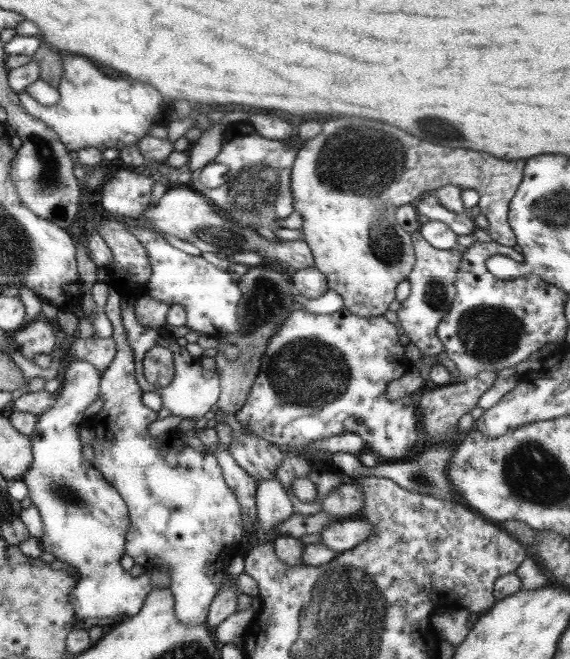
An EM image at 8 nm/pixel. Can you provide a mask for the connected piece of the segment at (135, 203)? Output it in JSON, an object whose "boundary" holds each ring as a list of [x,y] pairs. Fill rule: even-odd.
{"boundary":[[[120,169],[101,184],[100,203],[104,214],[130,220],[141,217],[149,206],[154,177],[143,170]]]}

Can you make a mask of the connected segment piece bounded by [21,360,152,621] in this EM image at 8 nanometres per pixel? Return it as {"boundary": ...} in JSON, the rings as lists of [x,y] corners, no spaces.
{"boundary":[[[72,361],[64,368],[63,381],[55,393],[56,400],[49,410],[37,415],[37,422],[30,436],[32,464],[29,471],[21,476],[27,486],[27,496],[31,500],[43,522],[43,537],[39,539],[43,552],[51,554],[55,560],[60,560],[75,568],[78,573],[77,582],[69,592],[69,603],[74,610],[75,620],[83,618],[114,618],[126,614],[135,616],[141,609],[147,593],[150,593],[151,582],[144,572],[132,577],[119,565],[119,559],[124,554],[125,533],[130,520],[128,510],[119,493],[91,467],[89,461],[82,456],[82,443],[79,441],[79,429],[89,423],[83,414],[93,401],[98,399],[100,386],[99,371],[91,364]]]}

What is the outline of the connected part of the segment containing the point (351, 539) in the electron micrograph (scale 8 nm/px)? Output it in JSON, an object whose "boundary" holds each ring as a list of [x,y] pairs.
{"boundary":[[[363,519],[333,522],[320,532],[320,542],[334,553],[355,548],[355,544],[367,540],[373,534],[373,525]]]}

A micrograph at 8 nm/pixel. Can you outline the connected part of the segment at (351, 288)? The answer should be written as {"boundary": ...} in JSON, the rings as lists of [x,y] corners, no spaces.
{"boundary":[[[337,118],[323,124],[321,134],[303,142],[291,166],[291,197],[293,210],[299,212],[303,224],[299,228],[307,244],[315,267],[325,277],[329,289],[341,296],[342,305],[360,317],[382,316],[394,299],[395,286],[406,280],[414,265],[414,250],[408,232],[398,226],[395,210],[414,204],[421,197],[451,184],[460,189],[473,189],[479,193],[477,206],[488,222],[485,230],[497,244],[511,247],[516,238],[507,222],[511,196],[523,178],[525,160],[497,160],[487,152],[473,152],[467,148],[441,148],[423,142],[407,132],[367,118]]]}

